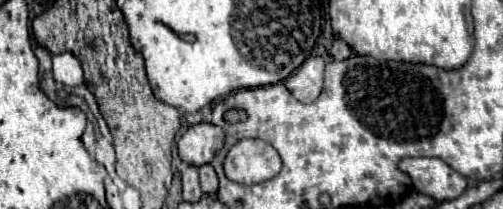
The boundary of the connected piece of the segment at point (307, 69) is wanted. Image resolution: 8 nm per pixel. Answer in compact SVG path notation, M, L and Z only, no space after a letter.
M310 57L296 69L286 81L286 89L302 103L314 103L322 93L322 79L324 79L325 61L322 57Z

